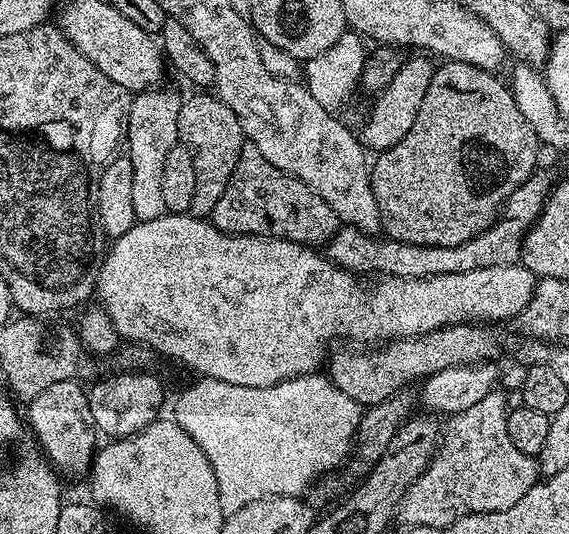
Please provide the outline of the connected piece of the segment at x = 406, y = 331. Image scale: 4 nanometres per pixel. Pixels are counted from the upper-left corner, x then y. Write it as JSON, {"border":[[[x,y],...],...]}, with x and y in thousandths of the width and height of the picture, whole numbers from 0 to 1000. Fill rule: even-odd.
{"border":[[[292,399],[271,414],[255,418],[241,414],[195,461],[197,472],[185,485],[181,479],[179,491],[174,494],[167,551],[172,560],[176,552],[174,566],[179,569],[183,584],[193,594],[197,607],[202,609],[213,637],[232,646],[262,650],[276,667],[290,665],[292,670],[304,672],[306,678],[318,680],[320,685],[332,687],[337,695],[346,695],[343,699],[346,704],[434,725],[473,725],[489,721],[504,710],[520,710],[527,702],[561,697],[580,652],[592,639],[624,639],[633,646],[673,646],[696,635],[724,635],[731,627],[747,627],[772,612],[796,612],[801,605],[851,601],[844,597],[905,599],[928,577],[928,566],[935,560],[946,528],[944,517],[937,515],[926,500],[898,493],[861,504],[826,504],[826,511],[787,511],[740,522],[708,522],[678,515],[663,521],[663,530],[638,530],[633,524],[638,521],[631,513],[589,500],[578,485],[547,463],[533,463],[527,455],[511,455],[501,448],[462,448],[452,440],[397,440],[364,408],[346,406],[336,399],[322,403]]]}

